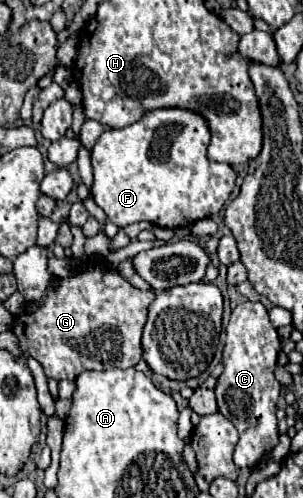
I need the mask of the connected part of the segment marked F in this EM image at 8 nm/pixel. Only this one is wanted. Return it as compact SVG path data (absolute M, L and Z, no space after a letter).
M160 108L154 112L146 112L142 120L126 128L106 130L92 150L94 202L108 214L108 220L120 228L142 220L160 228L184 228L194 224L196 220L218 214L232 194L236 172L230 164L210 162L206 158L208 142L210 132L206 120L200 114L182 108Z

